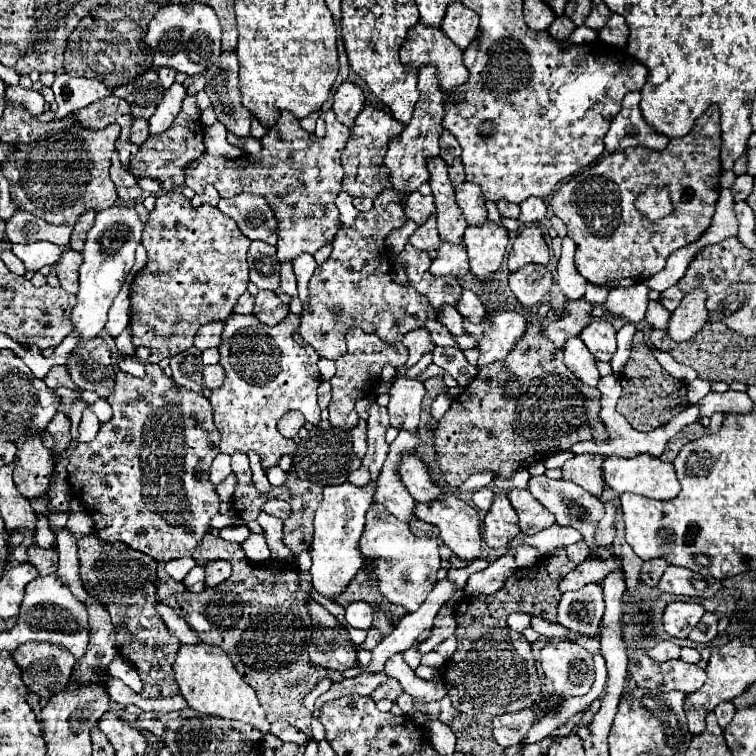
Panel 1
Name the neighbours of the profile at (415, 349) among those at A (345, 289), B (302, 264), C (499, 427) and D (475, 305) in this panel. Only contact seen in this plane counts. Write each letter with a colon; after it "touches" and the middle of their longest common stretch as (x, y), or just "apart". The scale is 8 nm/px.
A: touches (411, 330)
B: apart
C: apart
D: apart

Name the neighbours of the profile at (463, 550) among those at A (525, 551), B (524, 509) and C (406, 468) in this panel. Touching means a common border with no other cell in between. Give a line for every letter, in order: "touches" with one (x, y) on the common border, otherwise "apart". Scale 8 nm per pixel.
A: apart
B: apart
C: touches (434, 501)

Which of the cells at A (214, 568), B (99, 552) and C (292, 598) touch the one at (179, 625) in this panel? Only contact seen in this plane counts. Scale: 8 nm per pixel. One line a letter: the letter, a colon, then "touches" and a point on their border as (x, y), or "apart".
A: apart
B: touches (166, 624)
C: touches (184, 619)

